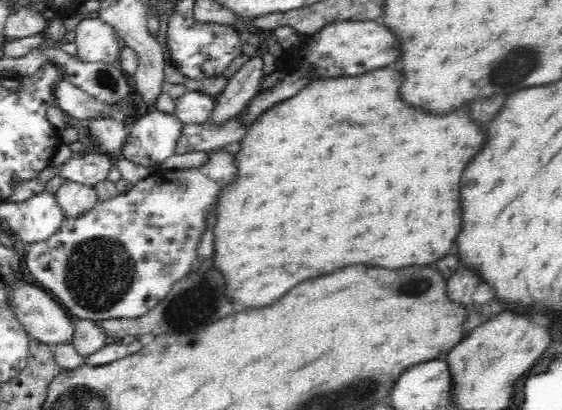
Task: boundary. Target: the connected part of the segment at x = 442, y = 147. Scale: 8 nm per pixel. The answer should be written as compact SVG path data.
M381 68L373 70L373 74L353 76L337 76L336 78L316 78L303 87L295 96L277 102L257 116L242 138L241 150L237 152L236 179L229 182L221 190L219 206L217 206L217 224L215 224L215 266L223 272L227 280L227 296L233 302L243 306L263 308L279 300L287 290L299 284L305 278L315 278L321 274L331 274L349 264L375 264L385 268L403 268L403 266L425 266L439 258L443 258L457 240L457 230L461 230L461 210L457 210L461 174L469 164L469 158L477 154L477 146L485 142L485 134L471 118L469 110L457 110L457 114L443 114L441 118L433 118L433 114L417 114L417 110L405 110L401 102L397 102L397 70Z

